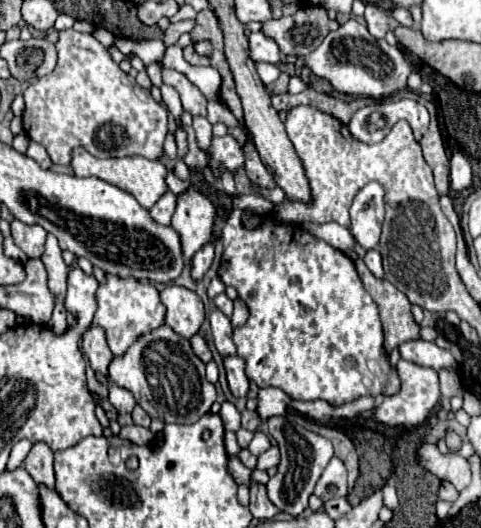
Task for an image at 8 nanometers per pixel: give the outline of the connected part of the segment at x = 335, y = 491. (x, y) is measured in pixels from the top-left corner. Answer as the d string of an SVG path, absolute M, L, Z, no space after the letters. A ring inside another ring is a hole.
M333 458L327 464L325 472L321 474L315 486L315 496L319 496L323 502L347 496L347 470L339 458Z

